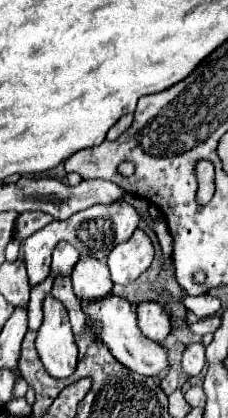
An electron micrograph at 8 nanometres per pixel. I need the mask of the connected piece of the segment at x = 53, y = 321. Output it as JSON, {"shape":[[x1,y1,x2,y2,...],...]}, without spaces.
{"shape":[[54,297,44,299,44,321,36,337,36,351,50,377,66,379,76,371,78,347,68,321,68,311]]}

